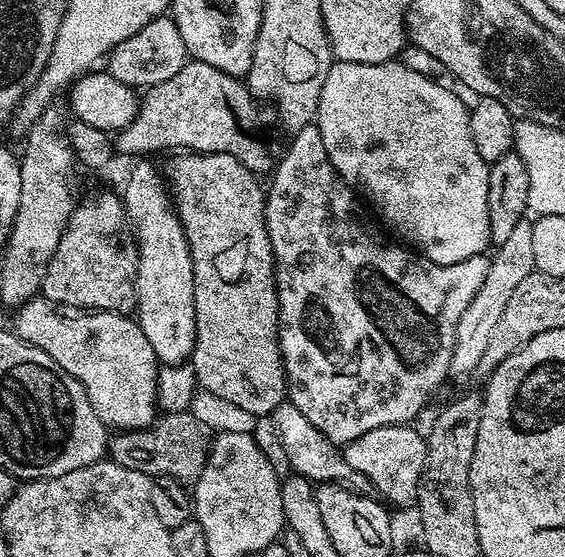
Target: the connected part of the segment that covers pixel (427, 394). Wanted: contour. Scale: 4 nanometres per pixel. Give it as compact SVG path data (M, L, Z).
M310 122L302 129L298 129L288 143L284 156L279 156L274 170L271 172L272 184L267 184L264 201L264 223L268 226L268 236L272 246L272 259L276 263L276 292L280 306L280 325L278 338L280 340L280 356L284 362L284 379L288 383L287 398L294 406L302 411L307 421L314 428L337 445L347 445L362 433L379 427L399 427L413 422L412 418L423 409L432 395L432 389L443 379L449 378L448 366L450 357L454 353L454 333L458 329L466 305L474 301L474 293L482 289L482 281L486 281L489 256L487 254L466 257L454 265L438 265L430 261L425 255L401 245L399 242L388 243L386 236L380 232L381 224L371 219L364 212L362 204L356 200L357 192L334 169L328 160L326 149L322 145L320 131L315 122Z

